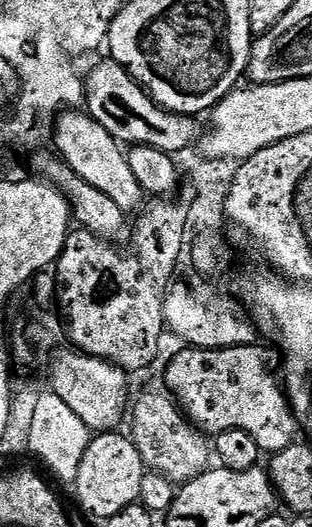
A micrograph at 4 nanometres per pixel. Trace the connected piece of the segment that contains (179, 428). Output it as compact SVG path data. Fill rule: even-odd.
M157 383L150 389L143 390L138 395L137 402L135 401L136 397L131 405L133 426L127 429L127 433L133 446L139 451L146 470L158 473L169 482L184 483L192 481L194 477L210 468L210 442L203 436L202 430L193 425L181 412L180 405L164 384Z

